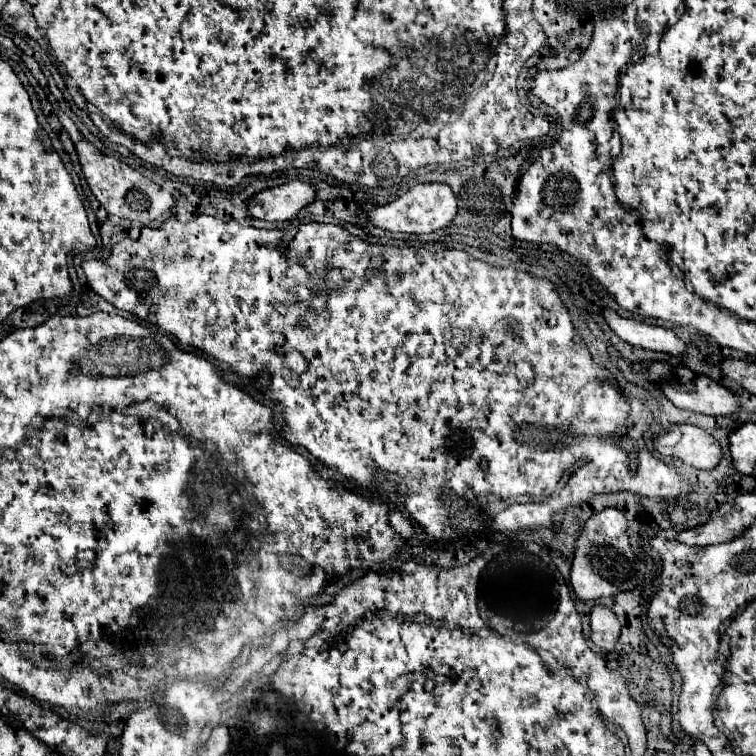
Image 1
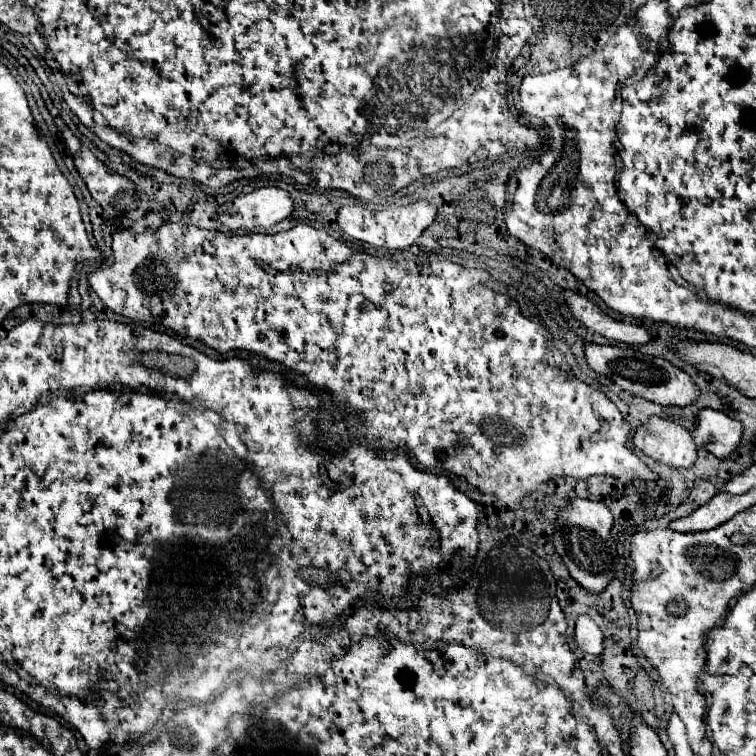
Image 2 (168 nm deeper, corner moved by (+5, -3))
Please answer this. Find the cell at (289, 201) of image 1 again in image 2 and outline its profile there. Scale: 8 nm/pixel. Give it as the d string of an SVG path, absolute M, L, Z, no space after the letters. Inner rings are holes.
M264 186L222 204L216 214L230 232L272 228L292 214L292 198L286 190Z

